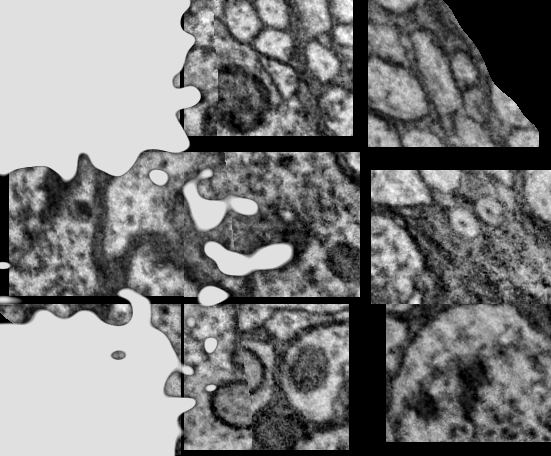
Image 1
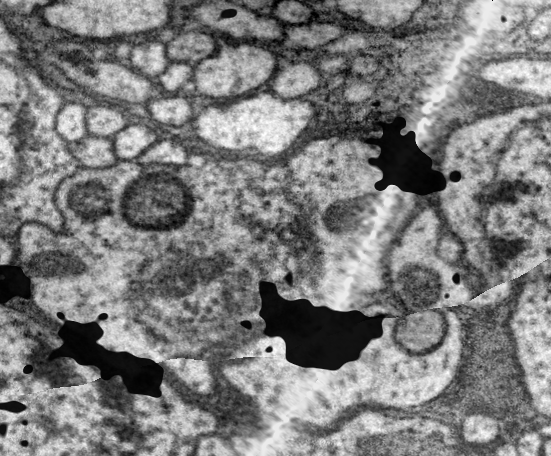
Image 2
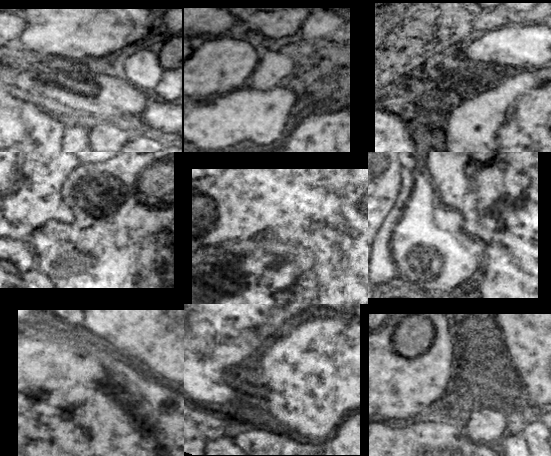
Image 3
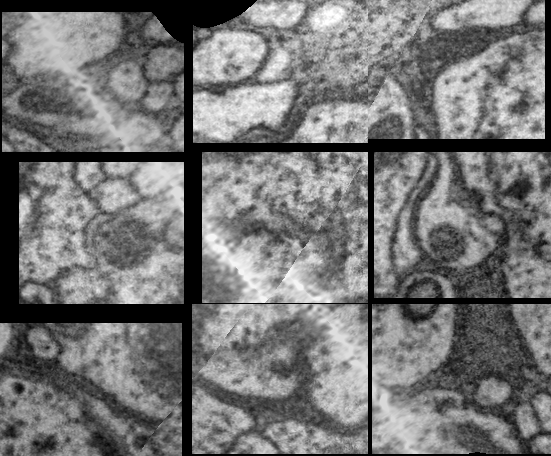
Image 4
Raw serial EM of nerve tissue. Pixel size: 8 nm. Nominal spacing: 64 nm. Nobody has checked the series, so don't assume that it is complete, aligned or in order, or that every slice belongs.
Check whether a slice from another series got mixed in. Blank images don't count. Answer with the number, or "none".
none

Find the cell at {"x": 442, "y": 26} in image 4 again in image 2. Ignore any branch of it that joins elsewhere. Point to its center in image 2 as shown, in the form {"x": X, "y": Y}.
{"x": 543, "y": 79}

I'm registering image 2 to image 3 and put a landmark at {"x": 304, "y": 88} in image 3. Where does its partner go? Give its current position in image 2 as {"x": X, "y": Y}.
{"x": 317, "y": 104}

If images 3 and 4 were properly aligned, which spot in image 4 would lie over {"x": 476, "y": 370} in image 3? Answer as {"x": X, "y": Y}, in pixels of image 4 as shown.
{"x": 483, "y": 336}

